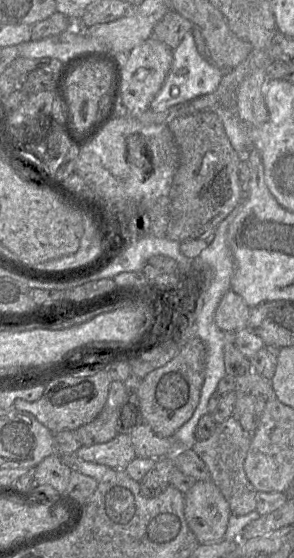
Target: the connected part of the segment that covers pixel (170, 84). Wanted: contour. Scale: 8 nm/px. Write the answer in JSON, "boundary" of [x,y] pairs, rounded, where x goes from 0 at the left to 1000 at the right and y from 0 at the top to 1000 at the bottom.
{"boundary":[[[636,57],[605,84],[588,90],[588,111],[578,127],[507,195],[524,201],[551,201],[582,190],[724,167],[741,158],[759,134],[755,124],[680,99],[653,57]]]}

